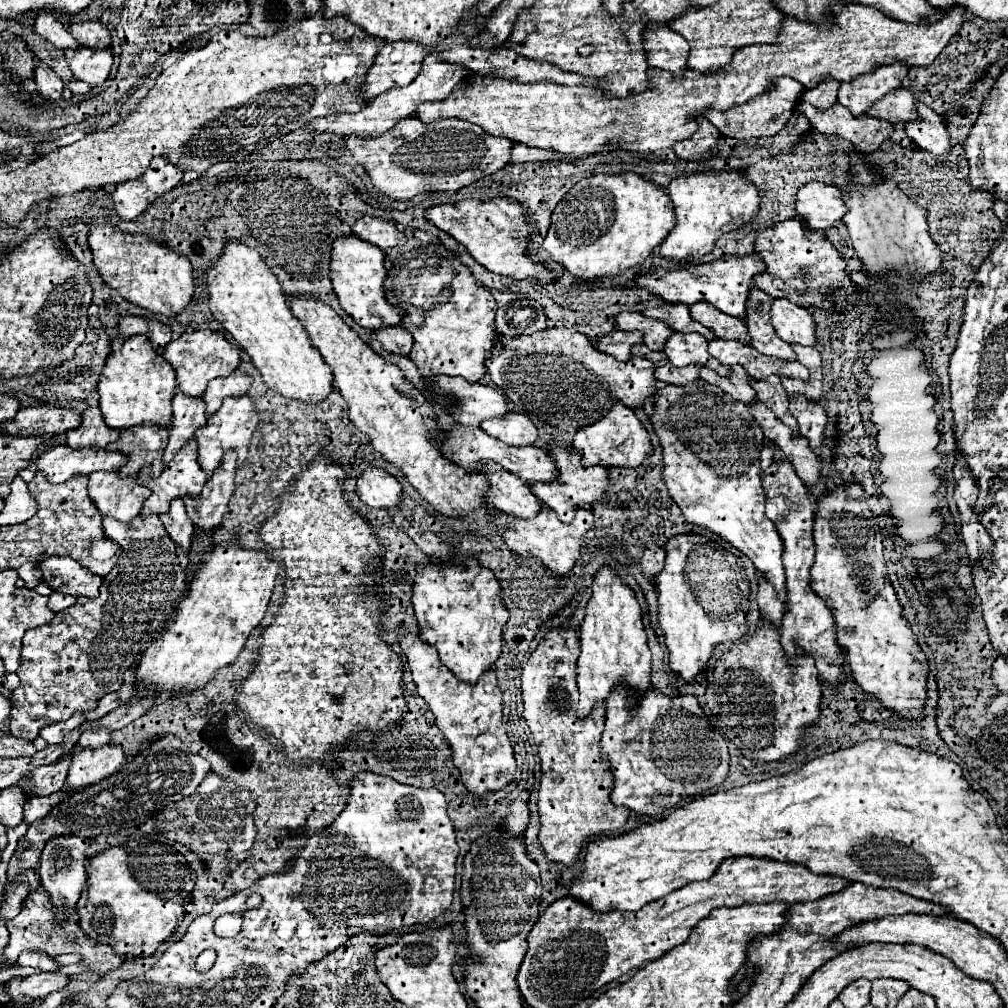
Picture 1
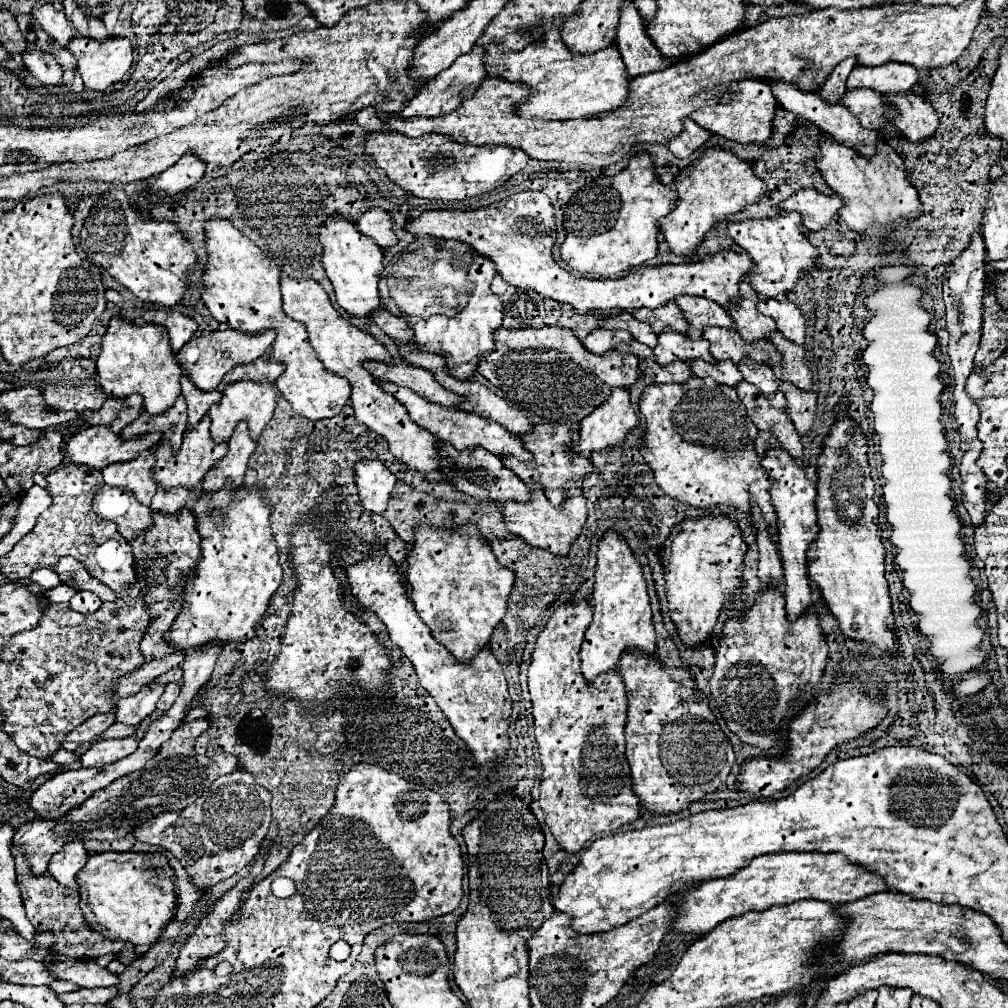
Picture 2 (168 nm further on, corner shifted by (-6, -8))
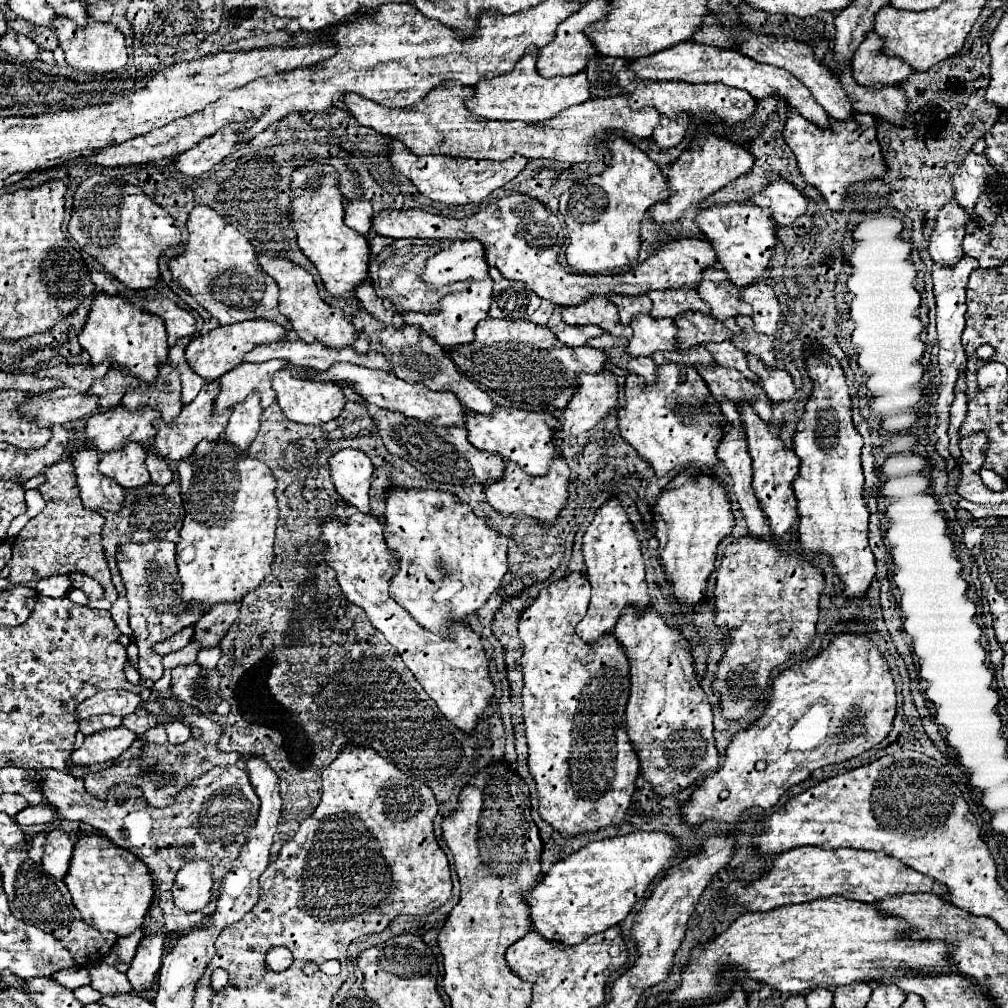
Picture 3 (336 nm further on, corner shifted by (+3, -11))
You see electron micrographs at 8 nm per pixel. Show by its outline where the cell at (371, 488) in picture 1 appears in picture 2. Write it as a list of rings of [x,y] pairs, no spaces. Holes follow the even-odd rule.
[[[358,460],[352,470],[362,506],[370,512],[382,514],[388,506],[396,476],[380,460]]]

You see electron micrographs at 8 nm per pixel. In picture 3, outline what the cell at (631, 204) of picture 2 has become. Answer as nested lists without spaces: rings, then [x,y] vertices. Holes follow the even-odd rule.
[[[609,137],[609,149],[613,153],[611,165],[599,177],[589,177],[573,189],[567,189],[559,199],[559,213],[563,215],[569,233],[569,247],[565,259],[575,273],[595,275],[631,267],[641,251],[641,221],[647,209],[655,203],[663,203],[669,199],[669,185],[661,169],[643,151],[639,151],[633,143],[621,137]]]

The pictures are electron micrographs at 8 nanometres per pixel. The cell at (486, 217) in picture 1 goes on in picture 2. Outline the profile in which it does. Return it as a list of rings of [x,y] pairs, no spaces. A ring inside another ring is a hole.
[[[524,190],[512,194],[500,202],[492,202],[486,208],[478,210],[430,210],[422,212],[416,220],[406,222],[408,232],[416,236],[436,236],[436,238],[454,238],[470,244],[478,254],[490,258],[496,264],[498,274],[512,286],[518,288],[534,288],[538,294],[552,298],[562,304],[570,304],[580,314],[588,312],[604,312],[614,310],[634,310],[634,308],[658,308],[664,302],[670,302],[678,296],[704,296],[714,300],[720,306],[738,304],[740,280],[752,268],[752,262],[746,252],[722,250],[718,254],[704,256],[702,260],[684,260],[680,264],[660,264],[646,266],[642,270],[634,270],[620,278],[578,278],[568,270],[560,268],[552,258],[552,248],[558,238],[554,208],[550,198],[544,192]]]

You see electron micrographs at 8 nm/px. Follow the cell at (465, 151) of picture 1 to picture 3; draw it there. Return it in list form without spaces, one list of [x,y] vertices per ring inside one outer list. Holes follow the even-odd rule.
[[[389,137],[389,163],[391,169],[405,179],[409,179],[421,195],[427,199],[445,203],[445,205],[469,205],[479,203],[483,197],[487,197],[491,191],[503,187],[507,181],[515,179],[523,167],[527,165],[527,159],[521,155],[515,155],[507,161],[489,161],[489,159],[463,159],[463,157],[439,157],[439,155],[425,155],[417,157],[413,155],[401,141]]]

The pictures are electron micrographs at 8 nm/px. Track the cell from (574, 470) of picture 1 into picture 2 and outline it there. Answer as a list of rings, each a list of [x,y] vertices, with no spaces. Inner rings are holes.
[[[534,424],[528,434],[522,434],[520,440],[524,442],[526,450],[532,454],[532,462],[516,462],[516,458],[500,458],[512,472],[518,474],[518,478],[530,486],[530,482],[542,482],[546,498],[552,506],[560,506],[566,498],[564,494],[564,482],[576,482],[580,484],[584,474],[592,470],[592,464],[582,454],[574,454],[566,447],[579,440],[579,434],[564,424]],[[567,443],[567,445],[566,445]]]

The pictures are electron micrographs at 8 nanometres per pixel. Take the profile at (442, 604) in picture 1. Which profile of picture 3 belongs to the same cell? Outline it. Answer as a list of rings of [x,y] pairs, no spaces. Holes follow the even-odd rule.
[[[399,491],[387,493],[385,511],[385,541],[399,561],[399,573],[391,581],[391,597],[405,607],[419,625],[441,637],[449,635],[449,621],[465,621],[477,613],[491,593],[501,585],[507,573],[507,539],[495,533],[485,519],[475,517],[467,503],[457,501],[455,495],[439,491]]]

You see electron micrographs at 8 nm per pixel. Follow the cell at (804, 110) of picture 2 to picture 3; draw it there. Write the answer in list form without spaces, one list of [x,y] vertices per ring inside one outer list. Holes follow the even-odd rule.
[[[685,41],[685,43],[673,45],[671,49],[665,49],[663,53],[657,53],[655,57],[633,59],[627,65],[631,71],[635,71],[639,79],[647,79],[647,81],[675,81],[675,79],[687,81],[687,83],[717,83],[719,81],[729,87],[745,89],[755,99],[767,99],[773,95],[773,97],[783,99],[787,105],[791,105],[791,109],[795,109],[799,115],[803,115],[807,121],[815,123],[817,127],[827,129],[829,125],[827,121],[829,115],[825,113],[825,109],[815,103],[809,89],[803,83],[799,83],[791,73],[783,69],[775,69],[773,65],[757,63],[751,57],[743,57],[741,53],[733,49],[717,49],[717,47],[701,45],[695,41]]]

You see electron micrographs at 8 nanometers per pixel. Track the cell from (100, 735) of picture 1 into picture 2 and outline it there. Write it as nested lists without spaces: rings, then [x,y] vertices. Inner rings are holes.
[[[152,680],[138,694],[130,698],[122,698],[116,706],[116,722],[140,724],[156,710],[156,702],[164,690],[166,690],[166,684],[158,684],[156,680]]]

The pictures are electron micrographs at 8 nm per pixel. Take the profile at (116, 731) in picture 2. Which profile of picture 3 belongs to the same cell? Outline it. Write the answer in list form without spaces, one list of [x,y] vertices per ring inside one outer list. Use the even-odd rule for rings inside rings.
[[[165,671],[163,677],[155,683],[155,687],[151,691],[151,701],[159,701],[169,691],[169,681],[171,681],[171,671]]]

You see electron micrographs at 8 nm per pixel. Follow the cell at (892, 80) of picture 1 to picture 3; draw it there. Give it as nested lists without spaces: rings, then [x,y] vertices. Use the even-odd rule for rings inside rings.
[[[871,31],[855,51],[851,75],[863,87],[897,87],[911,73],[905,61],[879,55],[881,45],[883,41]]]

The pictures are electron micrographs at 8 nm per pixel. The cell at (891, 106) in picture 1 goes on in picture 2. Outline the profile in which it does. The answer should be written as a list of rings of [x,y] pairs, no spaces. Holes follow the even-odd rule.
[[[860,88],[860,90],[846,90],[844,100],[840,100],[840,104],[844,104],[860,122],[860,126],[864,128],[874,128],[880,130],[888,124],[886,116],[884,116],[884,102],[880,98],[882,94],[868,90],[868,88]]]

